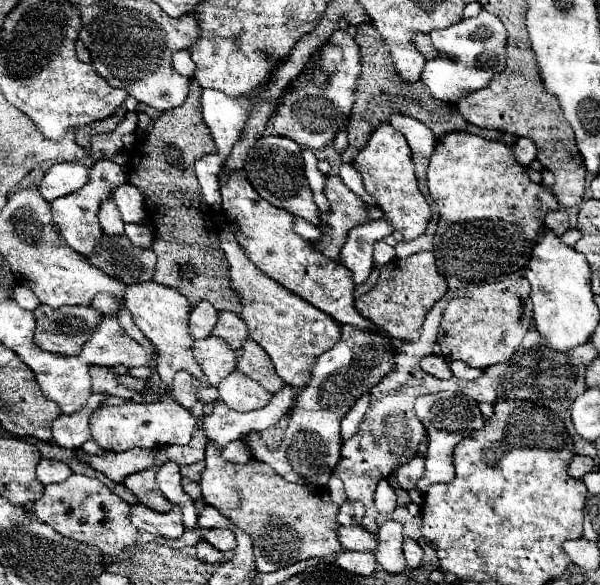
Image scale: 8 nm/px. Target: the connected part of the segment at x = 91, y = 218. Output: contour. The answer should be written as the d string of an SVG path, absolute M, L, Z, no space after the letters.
M98 161L90 169L90 179L82 189L74 191L72 195L54 199L50 203L56 227L74 251L78 251L82 255L94 253L94 247L98 247L98 239L102 239L102 227L98 223L98 207L102 207L102 199L106 199L106 195L112 195L116 191L116 187L124 185L126 181L128 181L128 175L122 165L116 165L114 161Z

